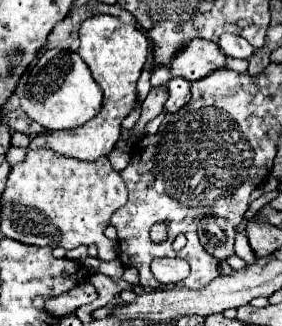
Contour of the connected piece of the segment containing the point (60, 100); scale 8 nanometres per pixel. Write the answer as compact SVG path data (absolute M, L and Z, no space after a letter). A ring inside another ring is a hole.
M48 49L42 53L36 65L28 71L20 105L26 111L26 115L32 121L42 123L44 129L64 131L64 129L82 127L100 111L102 89L96 85L88 65L82 61L78 53L64 51L64 49Z

